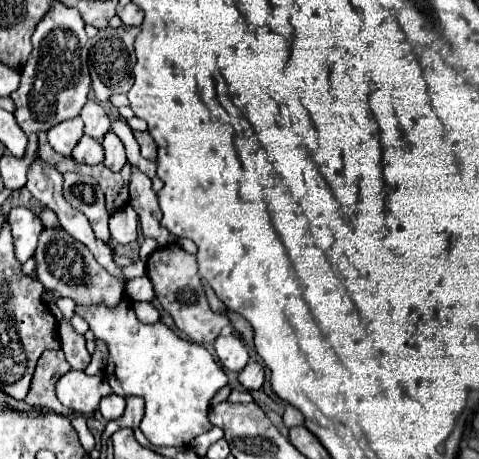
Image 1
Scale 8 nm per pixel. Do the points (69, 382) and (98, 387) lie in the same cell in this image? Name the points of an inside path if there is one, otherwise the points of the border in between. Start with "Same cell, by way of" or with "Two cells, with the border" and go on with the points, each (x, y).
Same cell, by way of (84, 387)

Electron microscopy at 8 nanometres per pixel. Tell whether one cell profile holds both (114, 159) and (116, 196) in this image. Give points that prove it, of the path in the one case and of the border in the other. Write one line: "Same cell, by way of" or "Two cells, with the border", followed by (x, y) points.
Two cells, with the border (103, 164), (105, 164), (105, 167), (108, 167), (108, 170), (111, 170), (112, 172), (119, 172), (123, 170), (123, 167), (128, 162)

